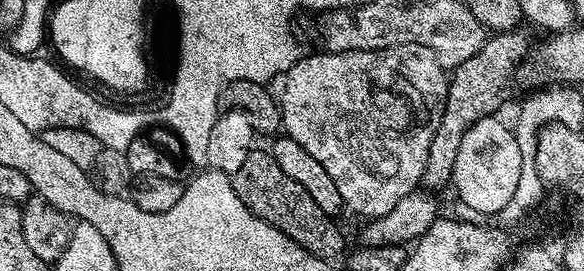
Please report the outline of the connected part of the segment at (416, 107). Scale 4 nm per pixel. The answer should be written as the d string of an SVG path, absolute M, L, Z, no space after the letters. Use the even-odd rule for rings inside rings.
M405 44L351 52L318 50L315 56L303 55L284 74L282 96L280 92L282 128L328 170L332 182L340 186L340 198L349 211L351 208L361 218L383 216L400 198L421 185L428 146L432 146L432 134L436 134L444 114L447 83L447 69L424 46Z

